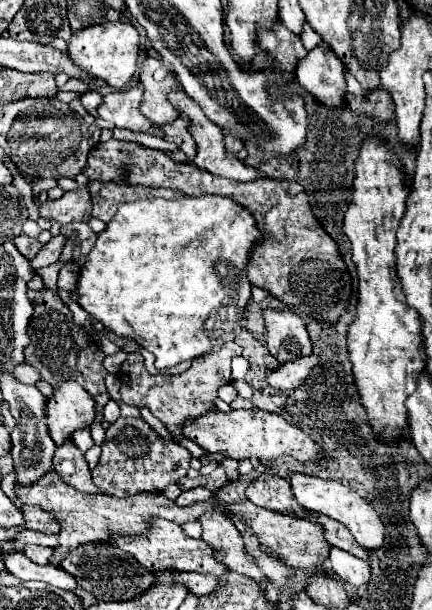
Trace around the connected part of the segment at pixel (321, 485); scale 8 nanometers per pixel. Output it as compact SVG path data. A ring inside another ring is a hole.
M291 474L291 488L293 488L293 494L297 498L297 502L303 506L303 508L309 508L309 510L315 510L315 512L321 512L341 524L345 524L349 528L349 532L353 534L353 538L367 550L375 550L375 548L381 548L383 542L385 542L385 524L381 522L379 514L373 510L373 506L369 502L365 502L355 490L335 482L335 480L323 480L323 478L313 478L313 476L307 476L307 474Z

